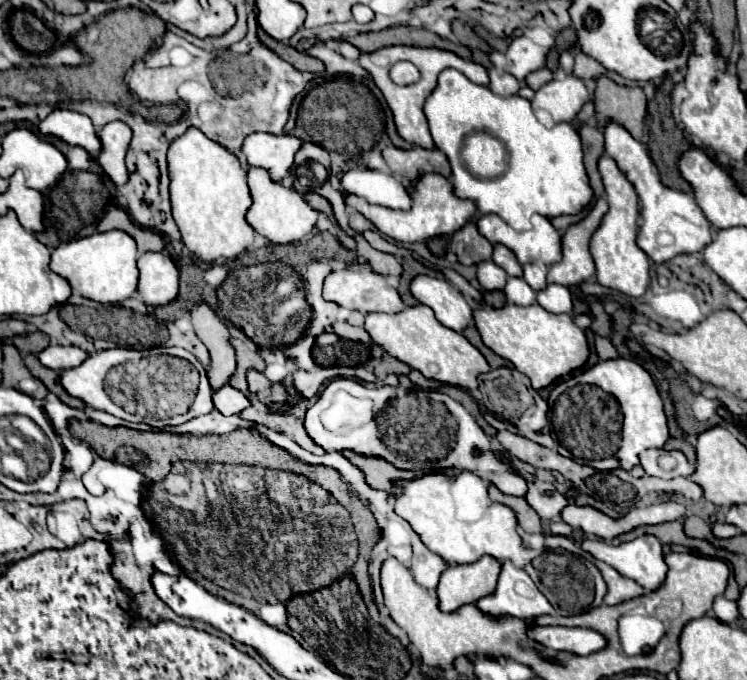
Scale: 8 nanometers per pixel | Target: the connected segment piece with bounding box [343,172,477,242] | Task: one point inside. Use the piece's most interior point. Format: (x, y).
(436, 210)

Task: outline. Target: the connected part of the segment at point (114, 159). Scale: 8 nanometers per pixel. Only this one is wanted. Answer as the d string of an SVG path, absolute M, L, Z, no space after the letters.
M111 122L103 126L97 136L101 140L101 152L97 156L97 162L103 166L103 170L115 184L125 184L129 178L125 168L125 154L131 142L129 126L123 122Z

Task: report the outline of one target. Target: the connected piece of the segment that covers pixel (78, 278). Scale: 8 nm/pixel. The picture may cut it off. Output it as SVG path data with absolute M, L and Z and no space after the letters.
M111 230L57 246L51 254L51 270L63 276L71 284L73 292L81 294L83 298L103 304L117 304L127 300L137 290L137 256L139 252L135 240L129 234Z

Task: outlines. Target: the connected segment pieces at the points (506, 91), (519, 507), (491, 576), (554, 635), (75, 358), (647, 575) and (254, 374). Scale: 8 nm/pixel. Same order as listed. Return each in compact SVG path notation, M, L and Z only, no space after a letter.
M489 68L489 80L489 88L499 96L511 96L519 90L519 80L515 80L515 76L505 72L503 68Z
M489 484L489 500L491 502L499 502L509 506L519 522L519 528L523 532L539 532L541 530L541 518L537 516L537 512L525 502L525 498L517 498L517 496L507 496L503 492L499 492L499 488L495 488L493 484Z
M481 558L473 564L451 564L445 568L437 598L443 612L455 612L463 604L473 604L481 596L495 590L501 572L501 562L495 558Z
M529 624L527 630L529 640L541 644L543 648L551 648L555 652L571 652L579 656L589 656L607 648L607 640L603 634L591 628L567 628L567 626L539 626Z
M51 342L45 350L41 350L37 354L39 362L55 372L61 372L61 370L67 370L67 368L73 368L73 366L79 366L87 354L77 348L77 346L59 346L55 342Z
M639 536L631 542L625 542L625 544L619 544L619 546L611 546L611 544L605 544L603 540L597 540L597 538L585 538L581 542L581 548L585 552L589 552L591 556L595 556L597 560L609 564L611 568L615 568L619 574L623 574L625 578L631 578L631 580L637 580L647 592L649 590L655 590L659 588L659 584L665 580L665 574L667 574L667 564L663 560L663 550L661 550L661 542L655 538L655 536Z
M257 370L247 372L247 382L249 382L249 388L259 388L261 384L263 386L271 386L271 382L263 376L263 372L257 372Z

